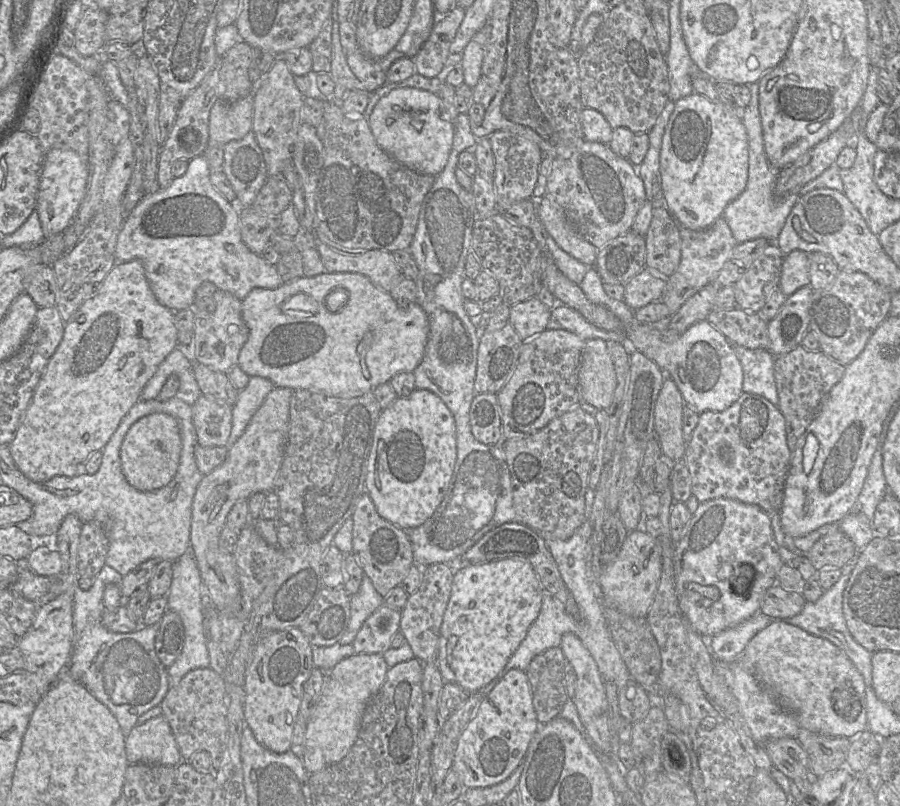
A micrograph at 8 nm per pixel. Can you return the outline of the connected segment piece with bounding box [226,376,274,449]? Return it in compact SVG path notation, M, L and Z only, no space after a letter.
M249 377L247 386L238 392L237 400L232 407L232 428L226 444L228 449L244 433L251 418L273 388L274 384L267 378Z

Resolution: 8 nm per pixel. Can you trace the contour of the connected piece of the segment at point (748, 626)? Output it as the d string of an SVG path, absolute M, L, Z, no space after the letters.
M759 611L739 625L708 639L713 658L730 665L733 664L742 655L750 640L773 621L780 621L780 619Z

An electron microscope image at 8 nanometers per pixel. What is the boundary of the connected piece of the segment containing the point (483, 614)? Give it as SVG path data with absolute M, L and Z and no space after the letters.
M509 557L454 570L451 595L444 613L438 643L437 666L446 683L455 683L475 693L497 678L523 641L539 615L544 591L531 563L521 557Z

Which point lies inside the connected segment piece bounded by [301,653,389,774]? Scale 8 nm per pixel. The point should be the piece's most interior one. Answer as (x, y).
(332, 729)

